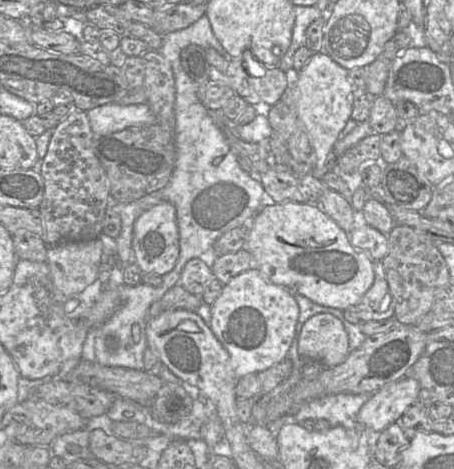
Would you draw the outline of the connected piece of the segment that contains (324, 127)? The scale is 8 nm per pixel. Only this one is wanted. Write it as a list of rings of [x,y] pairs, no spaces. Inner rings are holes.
[[[323,51],[313,53],[299,71],[298,82],[294,88],[294,102],[297,115],[306,129],[316,155],[316,164],[312,173],[316,178],[319,178],[319,170],[324,168],[328,155],[333,152],[340,132],[351,119],[354,88],[349,80],[348,70]]]

